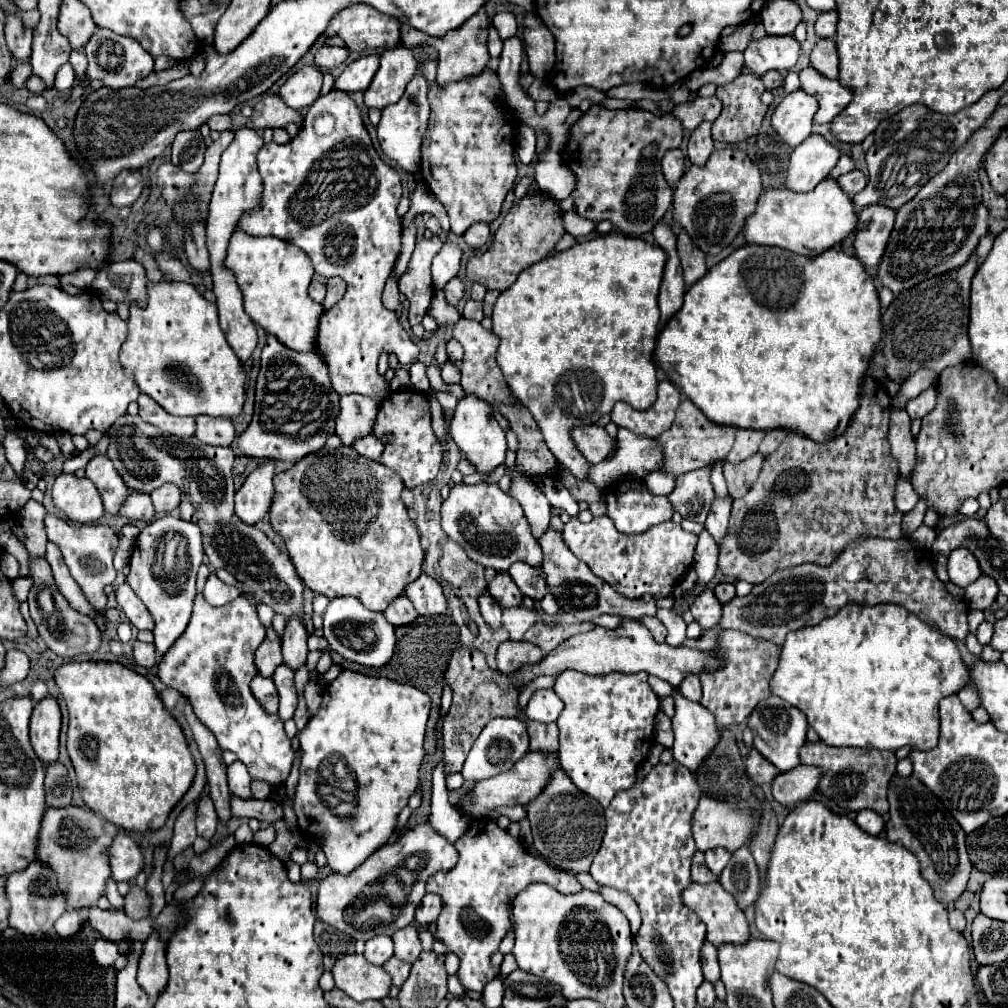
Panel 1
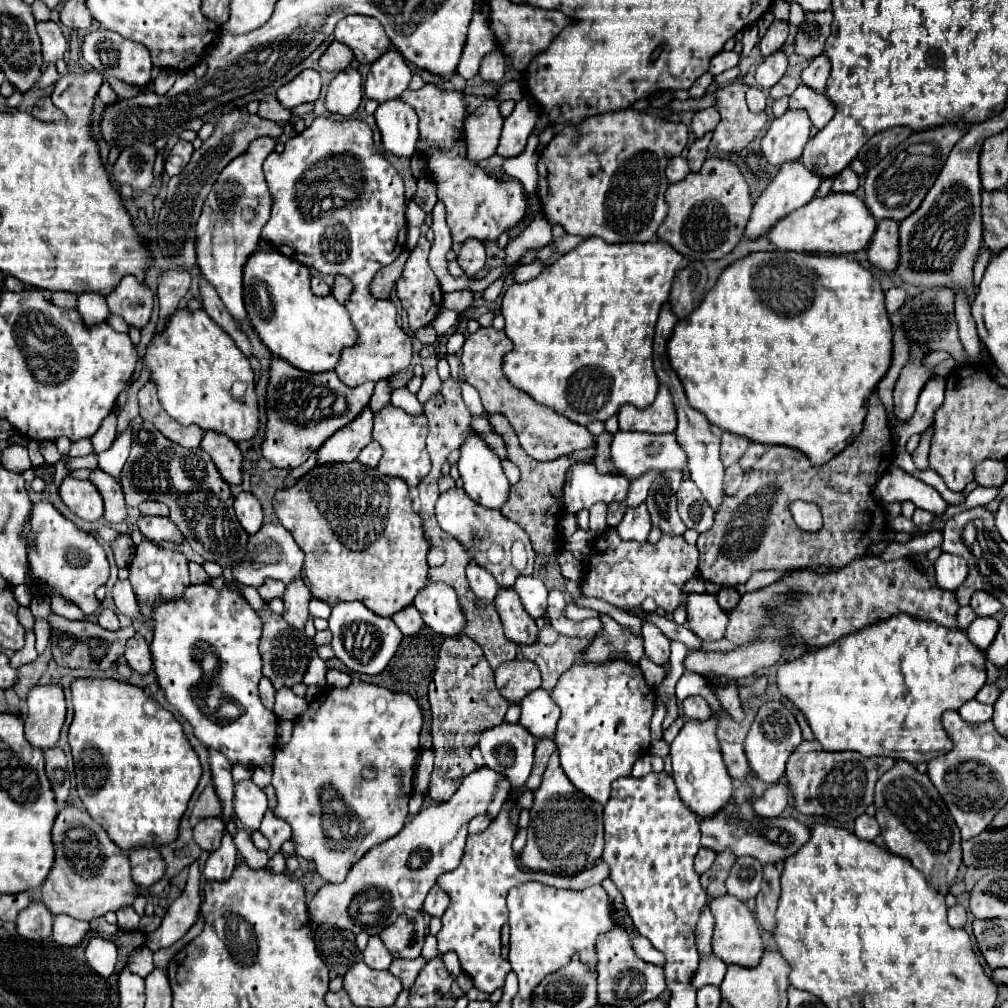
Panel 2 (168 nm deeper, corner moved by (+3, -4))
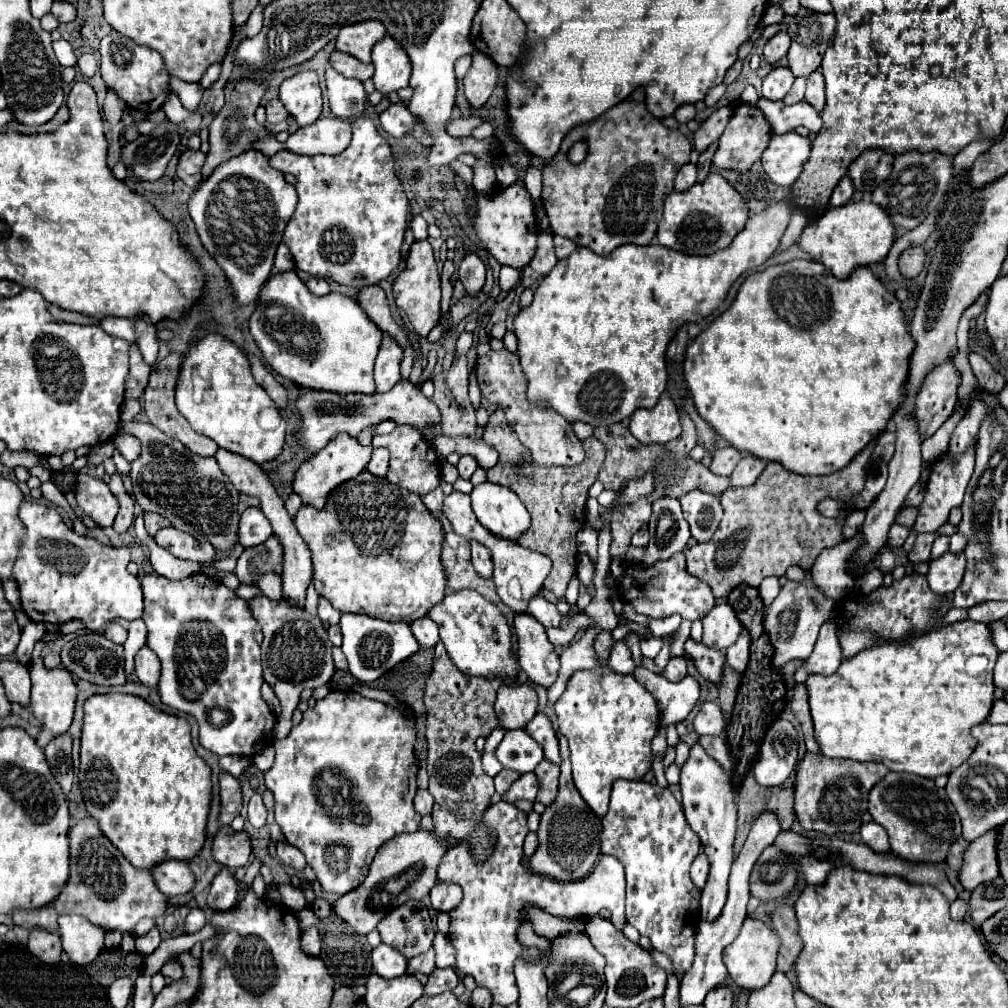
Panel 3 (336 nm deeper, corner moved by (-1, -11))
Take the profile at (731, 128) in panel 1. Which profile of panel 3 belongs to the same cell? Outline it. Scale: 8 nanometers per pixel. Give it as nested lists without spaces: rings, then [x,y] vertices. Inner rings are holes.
[[[739,104],[733,110],[733,116],[731,116],[725,132],[719,138],[719,148],[717,148],[715,156],[713,156],[713,164],[717,168],[731,168],[731,170],[745,172],[763,154],[763,150],[769,144],[769,138],[771,138],[771,124],[765,120],[763,112],[757,106]]]

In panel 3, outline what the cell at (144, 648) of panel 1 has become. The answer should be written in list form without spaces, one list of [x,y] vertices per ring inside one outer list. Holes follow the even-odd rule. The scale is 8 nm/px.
[[[139,648],[139,652],[135,654],[135,674],[137,678],[145,684],[145,686],[151,686],[155,688],[159,684],[159,658],[147,648]]]

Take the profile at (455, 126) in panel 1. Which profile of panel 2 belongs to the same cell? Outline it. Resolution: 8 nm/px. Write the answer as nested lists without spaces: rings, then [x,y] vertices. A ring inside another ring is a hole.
[[[425,85],[419,91],[405,89],[400,99],[417,111],[421,131],[419,137],[433,145],[433,151],[425,153],[425,163],[429,177],[437,185],[439,201],[443,201],[447,207],[447,225],[451,239],[457,243],[467,239],[497,241],[501,233],[519,225],[527,209],[523,185],[514,181],[503,182],[465,157],[463,121],[467,111],[463,93],[443,91],[437,85]]]

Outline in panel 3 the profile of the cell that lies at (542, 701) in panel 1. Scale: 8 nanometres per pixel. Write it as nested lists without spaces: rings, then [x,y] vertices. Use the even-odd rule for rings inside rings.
[[[537,712],[535,718],[527,724],[525,730],[529,732],[529,736],[533,736],[543,746],[547,760],[551,760],[553,764],[559,764],[561,762],[559,760],[559,740],[557,740],[557,732],[555,732],[551,720],[545,714]]]

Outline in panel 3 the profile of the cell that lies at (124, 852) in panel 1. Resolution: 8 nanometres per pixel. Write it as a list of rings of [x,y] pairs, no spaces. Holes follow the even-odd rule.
[[[165,860],[165,862],[159,862],[157,866],[151,868],[151,874],[155,878],[157,888],[165,896],[185,894],[195,884],[195,876],[191,874],[187,862],[181,862],[181,860]]]

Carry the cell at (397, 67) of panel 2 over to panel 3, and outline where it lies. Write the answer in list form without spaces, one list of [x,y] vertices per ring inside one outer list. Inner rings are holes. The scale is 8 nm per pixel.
[[[387,34],[375,48],[373,48],[373,82],[375,90],[383,96],[397,92],[405,86],[409,86],[411,78],[411,64],[405,54],[405,50]]]

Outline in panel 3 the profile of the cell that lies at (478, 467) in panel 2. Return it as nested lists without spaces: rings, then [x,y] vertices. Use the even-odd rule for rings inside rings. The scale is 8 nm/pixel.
[[[489,480],[477,484],[471,500],[477,520],[497,536],[517,540],[519,534],[529,528],[529,512],[523,508],[523,502],[501,484]]]

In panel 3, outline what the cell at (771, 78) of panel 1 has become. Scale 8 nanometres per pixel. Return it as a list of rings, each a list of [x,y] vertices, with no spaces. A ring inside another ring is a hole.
[[[795,78],[789,94],[783,98],[783,104],[789,104],[789,106],[797,104],[803,100],[803,96],[805,96],[805,78]]]

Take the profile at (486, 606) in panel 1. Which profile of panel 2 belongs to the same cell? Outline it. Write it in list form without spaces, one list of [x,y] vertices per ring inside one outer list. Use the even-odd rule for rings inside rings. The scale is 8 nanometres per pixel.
[[[471,559],[469,565],[467,565],[467,579],[471,583],[473,593],[479,599],[483,599],[483,601],[493,601],[495,599],[495,595],[499,591],[499,585],[497,585],[495,577],[487,569],[483,569],[475,559]]]

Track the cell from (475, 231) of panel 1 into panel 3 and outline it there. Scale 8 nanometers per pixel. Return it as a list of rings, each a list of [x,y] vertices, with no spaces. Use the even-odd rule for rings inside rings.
[[[467,254],[459,264],[459,280],[463,282],[467,294],[477,294],[485,284],[485,276],[485,262],[477,254]]]

